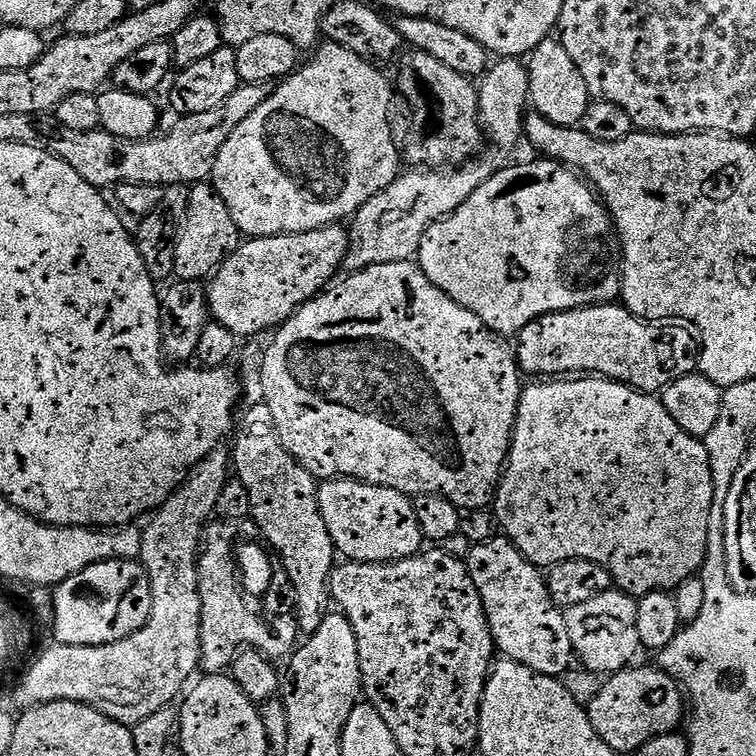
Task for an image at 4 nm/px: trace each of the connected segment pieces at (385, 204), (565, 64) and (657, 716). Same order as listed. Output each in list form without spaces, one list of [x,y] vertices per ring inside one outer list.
[[[475,164],[452,171],[408,170],[397,176],[395,182],[386,186],[386,190],[370,198],[370,202],[362,205],[354,217],[356,232],[361,240],[360,249],[354,252],[357,265],[412,260],[419,253],[420,243],[429,226],[458,210],[458,206],[462,206],[462,202],[478,190],[482,181],[488,179],[490,168]]]
[[[554,36],[544,39],[529,55],[526,67],[529,99],[533,109],[555,125],[577,127],[583,121],[592,99],[582,72],[560,40]]]
[[[659,666],[636,667],[611,673],[601,683],[595,698],[586,705],[590,722],[594,730],[598,730],[598,738],[617,754],[635,754],[642,745],[650,742],[650,738],[677,731],[686,716],[686,695],[679,681]]]

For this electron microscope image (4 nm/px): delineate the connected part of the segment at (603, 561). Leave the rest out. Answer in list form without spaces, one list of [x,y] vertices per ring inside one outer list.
[[[585,375],[583,378],[544,378],[525,387],[520,393],[520,405],[512,435],[512,449],[508,451],[508,463],[496,488],[494,511],[503,535],[532,564],[547,570],[558,562],[589,560],[598,562],[612,576],[619,591],[633,598],[641,598],[651,592],[669,592],[677,589],[687,579],[695,577],[706,558],[706,534],[710,526],[710,506],[714,502],[714,482],[710,470],[710,458],[703,439],[686,434],[655,395],[640,392],[602,376]]]

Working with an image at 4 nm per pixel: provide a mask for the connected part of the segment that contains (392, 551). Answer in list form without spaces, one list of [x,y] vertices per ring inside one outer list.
[[[337,478],[323,481],[316,497],[326,530],[330,530],[330,538],[341,557],[381,564],[405,560],[425,547],[426,541],[418,526],[412,500],[398,490],[366,484],[362,480]]]

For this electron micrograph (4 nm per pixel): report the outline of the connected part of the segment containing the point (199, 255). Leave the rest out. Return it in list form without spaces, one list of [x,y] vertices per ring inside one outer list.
[[[201,182],[191,185],[187,193],[188,209],[184,215],[182,226],[178,230],[176,239],[176,280],[207,281],[216,269],[240,247],[242,234],[230,218],[230,210],[226,202],[218,194],[218,190],[211,183]]]

